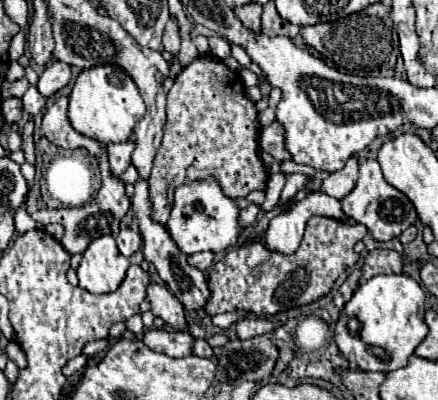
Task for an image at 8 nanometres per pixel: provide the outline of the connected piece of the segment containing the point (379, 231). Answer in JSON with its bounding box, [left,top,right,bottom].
[342,159,418,241]

